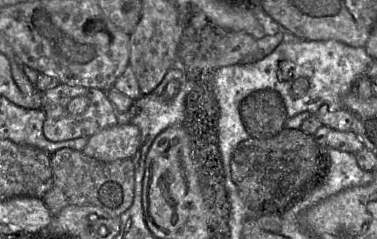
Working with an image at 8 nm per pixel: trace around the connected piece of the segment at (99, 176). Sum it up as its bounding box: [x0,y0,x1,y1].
[42,148,135,217]

